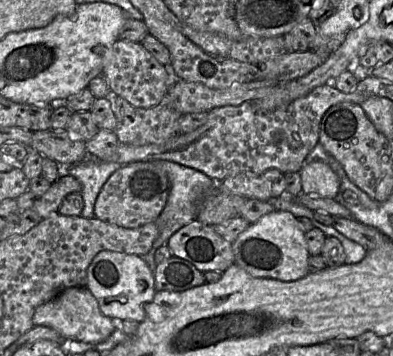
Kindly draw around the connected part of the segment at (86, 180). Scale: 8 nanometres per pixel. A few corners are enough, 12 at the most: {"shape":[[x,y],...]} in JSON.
{"shape":[[92,160],[58,163],[60,178],[72,175],[82,184],[81,217],[95,217],[101,188],[121,166]]}

